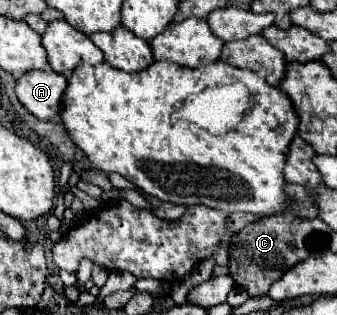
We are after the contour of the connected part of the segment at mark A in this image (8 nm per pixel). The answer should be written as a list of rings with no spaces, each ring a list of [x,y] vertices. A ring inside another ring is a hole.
[[[33,70],[17,80],[17,98],[39,120],[57,118],[63,110],[67,78],[53,70]]]

